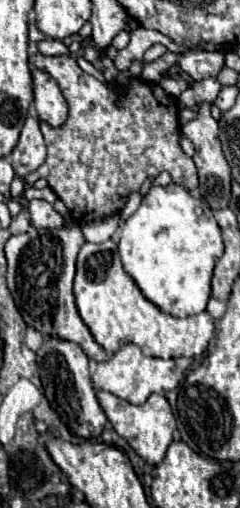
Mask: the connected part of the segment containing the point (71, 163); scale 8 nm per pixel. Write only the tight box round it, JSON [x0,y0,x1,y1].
[25,56,197,226]

